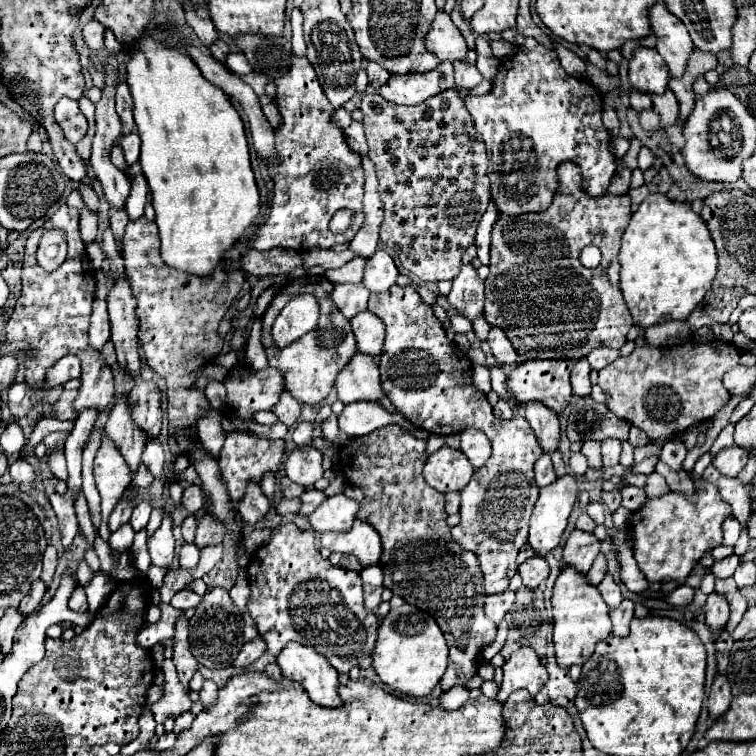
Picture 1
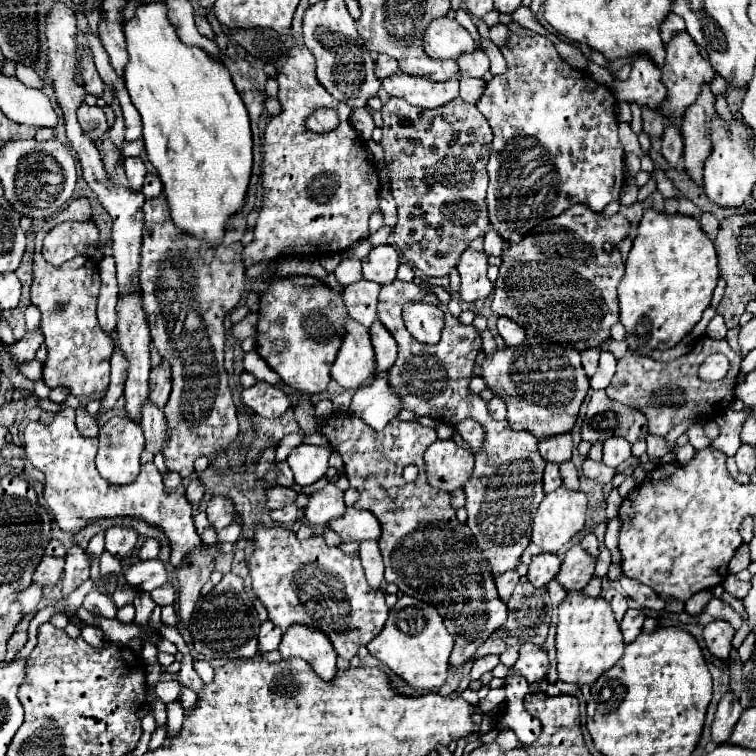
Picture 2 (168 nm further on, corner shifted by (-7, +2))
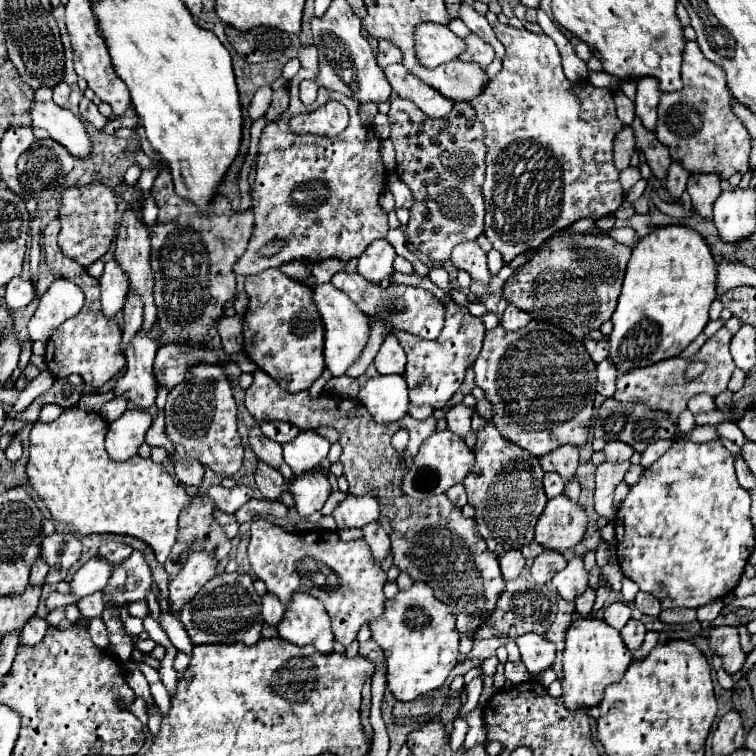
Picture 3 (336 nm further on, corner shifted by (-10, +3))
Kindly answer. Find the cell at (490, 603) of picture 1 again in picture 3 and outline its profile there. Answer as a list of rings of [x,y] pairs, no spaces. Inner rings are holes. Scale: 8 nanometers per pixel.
[[[511,550],[499,558],[499,564],[501,564],[503,580],[515,580],[525,568],[525,558],[519,550]]]

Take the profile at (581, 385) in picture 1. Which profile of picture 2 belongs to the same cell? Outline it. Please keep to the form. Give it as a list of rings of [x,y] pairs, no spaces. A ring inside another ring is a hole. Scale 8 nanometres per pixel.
[[[592,347],[592,349],[584,349],[582,351],[582,365],[586,369],[586,375],[592,377],[596,367],[598,367],[598,359],[600,359],[600,349]]]

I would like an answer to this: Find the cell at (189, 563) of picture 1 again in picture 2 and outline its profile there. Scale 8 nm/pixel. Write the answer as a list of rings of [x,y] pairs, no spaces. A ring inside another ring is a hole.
[[[66,407],[64,411],[56,413],[52,423],[44,425],[40,421],[28,423],[24,429],[24,451],[26,451],[26,459],[44,473],[44,499],[54,515],[56,525],[70,533],[76,535],[78,531],[82,531],[88,523],[98,521],[98,519],[112,519],[112,517],[136,517],[152,527],[158,527],[170,541],[170,563],[176,567],[180,565],[180,561],[184,559],[184,553],[188,553],[188,549],[196,549],[196,545],[200,545],[200,537],[196,533],[194,527],[194,519],[192,519],[192,505],[186,499],[184,493],[178,491],[168,491],[162,483],[162,475],[156,469],[154,463],[146,463],[140,467],[140,475],[134,483],[130,485],[112,485],[106,479],[100,477],[96,465],[94,465],[94,457],[98,451],[98,441],[96,437],[84,437],[78,433],[76,423],[74,423],[74,409]]]

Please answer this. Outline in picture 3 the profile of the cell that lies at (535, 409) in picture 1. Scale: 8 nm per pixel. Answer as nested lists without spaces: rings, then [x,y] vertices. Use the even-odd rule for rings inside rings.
[[[563,446],[563,448],[557,448],[555,452],[549,452],[547,456],[541,456],[539,460],[541,460],[541,466],[545,472],[553,470],[563,480],[569,480],[575,474],[575,468],[579,462],[579,450],[571,448],[571,446]]]

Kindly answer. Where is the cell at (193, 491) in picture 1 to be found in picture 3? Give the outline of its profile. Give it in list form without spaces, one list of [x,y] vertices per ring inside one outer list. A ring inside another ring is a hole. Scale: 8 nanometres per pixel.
[[[181,460],[175,464],[175,474],[177,474],[179,482],[183,482],[187,486],[199,486],[203,482],[205,468],[203,468],[203,464],[199,464],[195,460]]]

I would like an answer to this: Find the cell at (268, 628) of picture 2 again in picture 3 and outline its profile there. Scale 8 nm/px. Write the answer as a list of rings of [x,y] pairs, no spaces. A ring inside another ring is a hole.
[[[271,594],[263,596],[263,620],[265,620],[265,624],[269,624],[269,626],[281,624],[283,612],[285,612],[285,608],[275,596],[271,596]]]

